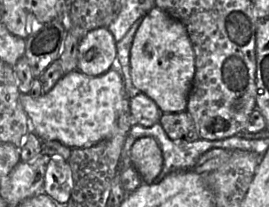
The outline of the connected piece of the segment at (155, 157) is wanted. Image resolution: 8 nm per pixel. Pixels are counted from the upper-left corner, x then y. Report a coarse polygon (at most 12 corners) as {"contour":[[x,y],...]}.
{"contour":[[137,139],[129,152],[132,166],[146,183],[163,167],[158,141]]}

